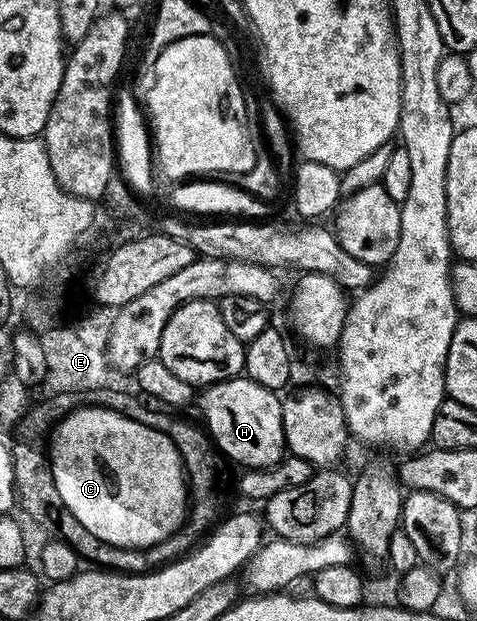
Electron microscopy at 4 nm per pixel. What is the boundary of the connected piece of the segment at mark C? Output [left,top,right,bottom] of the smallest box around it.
[48,407,188,549]

